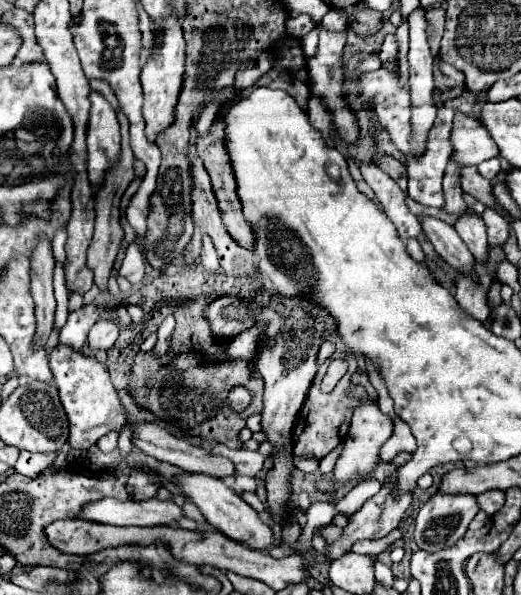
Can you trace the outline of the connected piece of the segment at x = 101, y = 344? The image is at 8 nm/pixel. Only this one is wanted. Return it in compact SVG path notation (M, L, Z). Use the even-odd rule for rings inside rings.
M100 319L88 333L88 347L92 351L108 351L118 339L120 327L116 321Z

